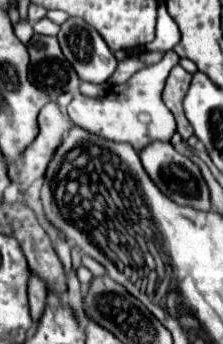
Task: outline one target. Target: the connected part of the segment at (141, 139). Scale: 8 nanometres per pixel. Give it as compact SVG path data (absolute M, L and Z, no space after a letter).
M171 50L163 56L161 62L139 70L125 86L111 88L109 94L103 98L87 98L83 94L75 94L75 98L67 106L67 114L83 130L113 142L127 142L137 152L155 140L169 142L171 136L175 134L175 118L169 112L169 108L163 104L161 92L171 68L177 62L179 62L179 56Z

